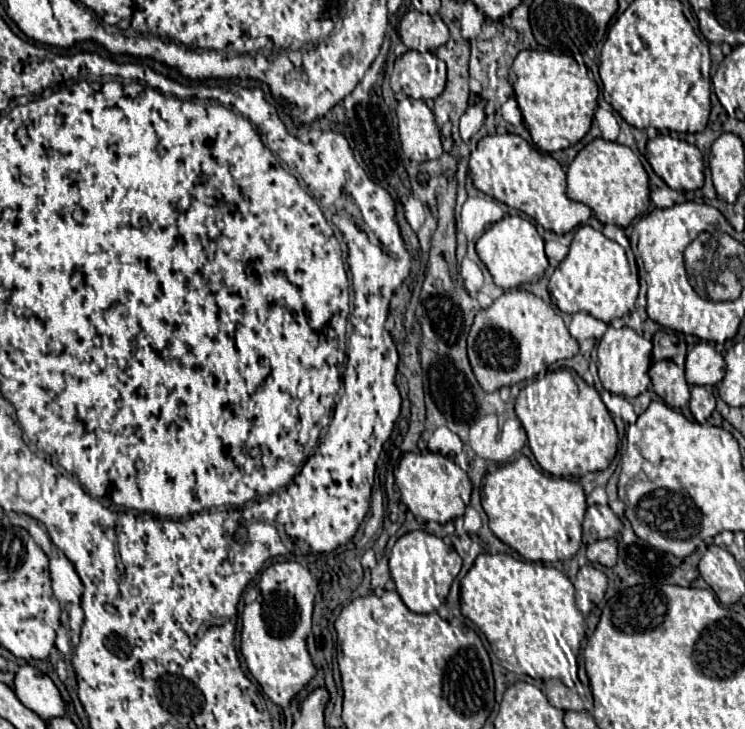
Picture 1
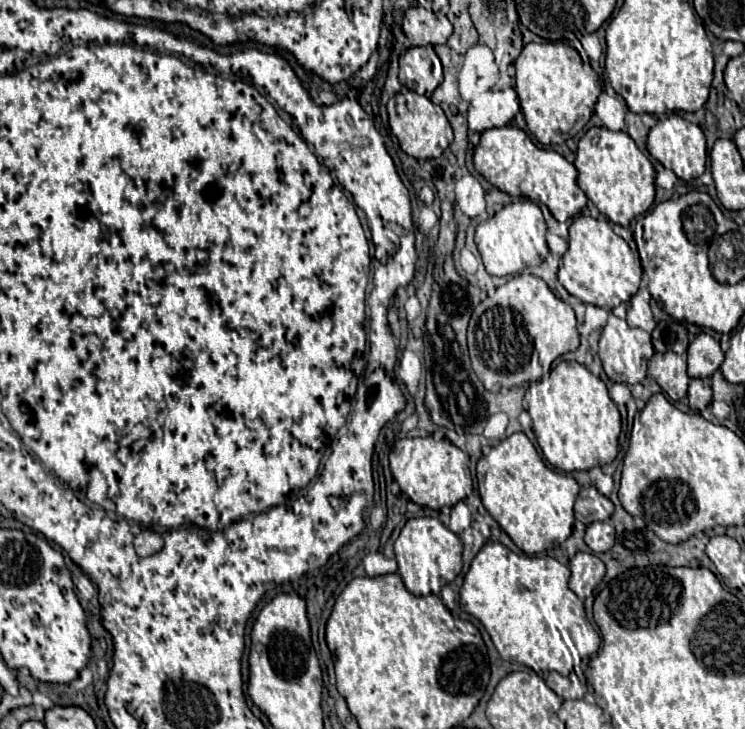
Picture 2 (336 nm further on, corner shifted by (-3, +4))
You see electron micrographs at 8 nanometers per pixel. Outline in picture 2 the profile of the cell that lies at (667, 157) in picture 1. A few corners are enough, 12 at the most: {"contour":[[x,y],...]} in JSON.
{"contour":[[678,115],[658,121],[646,149],[690,181],[706,171],[702,129]]}

